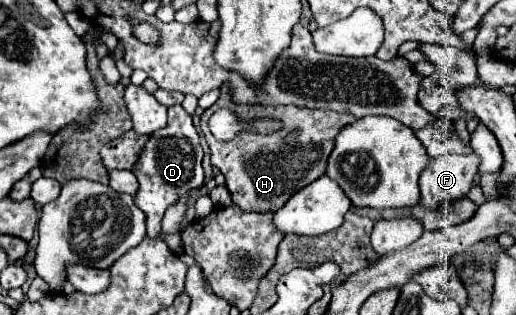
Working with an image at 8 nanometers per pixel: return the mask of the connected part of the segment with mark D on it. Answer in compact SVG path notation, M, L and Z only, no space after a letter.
M181 105L169 107L167 127L161 129L157 135L149 137L141 153L141 159L135 165L135 173L143 173L143 175L135 175L139 181L135 205L147 217L147 235L151 239L155 239L161 233L161 219L167 207L175 205L187 191L203 185L205 173L201 167L201 159L203 159L203 149L199 145L199 133L193 127L191 115Z

